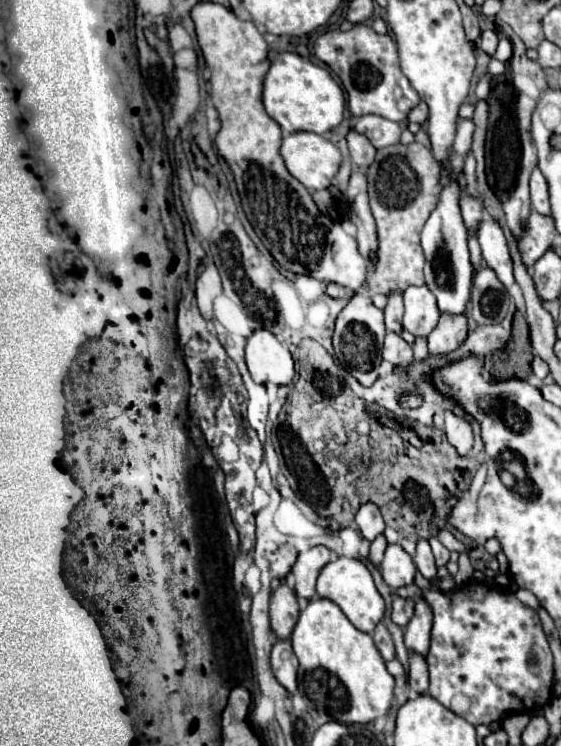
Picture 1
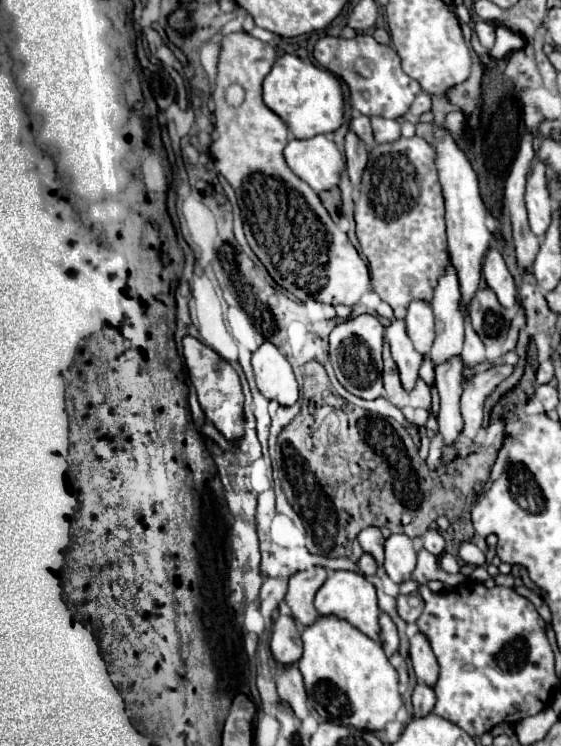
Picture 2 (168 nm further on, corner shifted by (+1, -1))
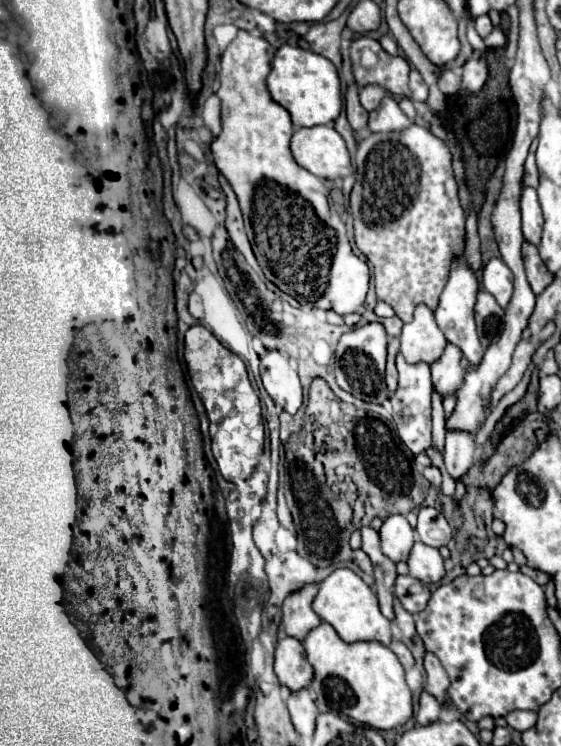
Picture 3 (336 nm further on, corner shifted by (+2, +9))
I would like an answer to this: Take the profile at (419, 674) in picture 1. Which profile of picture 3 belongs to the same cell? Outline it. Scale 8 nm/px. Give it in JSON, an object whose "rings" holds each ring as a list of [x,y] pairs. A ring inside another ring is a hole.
{"rings":[[[422,692],[422,696],[420,696],[420,710],[418,710],[416,722],[426,726],[426,724],[436,722],[438,718],[440,718],[440,704],[436,704],[434,696],[428,696],[428,692]]]}

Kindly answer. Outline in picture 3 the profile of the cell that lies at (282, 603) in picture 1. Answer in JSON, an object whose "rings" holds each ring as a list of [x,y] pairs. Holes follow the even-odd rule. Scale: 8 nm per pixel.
{"rings":[[[288,638],[278,640],[276,646],[276,676],[282,686],[292,692],[308,688],[314,678],[314,668],[306,660],[302,642]]]}

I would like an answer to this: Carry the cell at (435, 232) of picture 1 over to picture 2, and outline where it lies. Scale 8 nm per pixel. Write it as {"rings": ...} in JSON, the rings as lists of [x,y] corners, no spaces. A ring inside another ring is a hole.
{"rings":[[[453,264],[445,266],[435,292],[433,292],[433,314],[435,314],[435,344],[429,352],[431,360],[443,362],[461,352],[463,348],[463,312],[461,312],[461,288],[459,276]]]}

